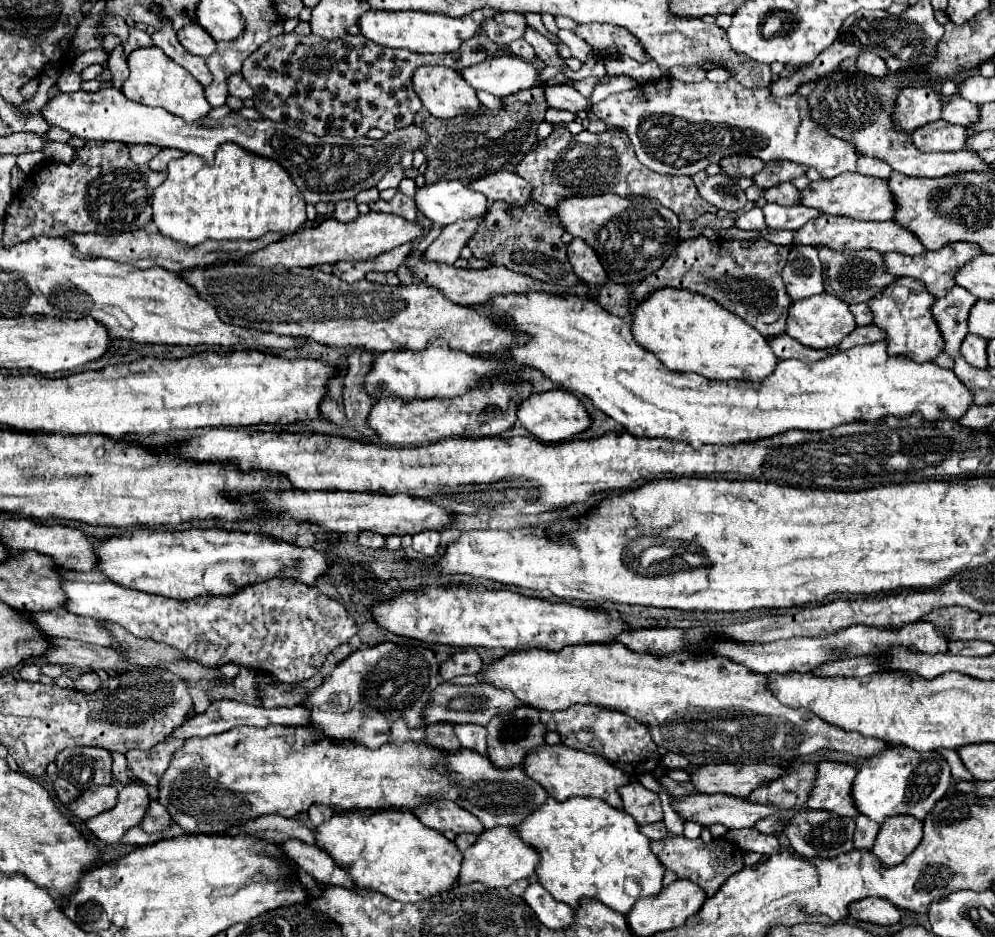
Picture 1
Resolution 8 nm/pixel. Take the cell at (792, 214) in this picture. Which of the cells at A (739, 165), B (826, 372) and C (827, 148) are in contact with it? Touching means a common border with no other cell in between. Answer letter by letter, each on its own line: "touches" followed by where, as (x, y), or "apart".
A: apart
B: apart
C: apart

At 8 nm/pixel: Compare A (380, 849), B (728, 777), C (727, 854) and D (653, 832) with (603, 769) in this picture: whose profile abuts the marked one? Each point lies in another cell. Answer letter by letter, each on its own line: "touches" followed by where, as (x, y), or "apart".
A: apart
B: apart
C: apart
D: apart

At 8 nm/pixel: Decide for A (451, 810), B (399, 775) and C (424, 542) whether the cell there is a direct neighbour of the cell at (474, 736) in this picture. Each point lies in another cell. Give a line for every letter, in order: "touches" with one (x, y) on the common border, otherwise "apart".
A: apart
B: touches (476, 752)
C: apart

